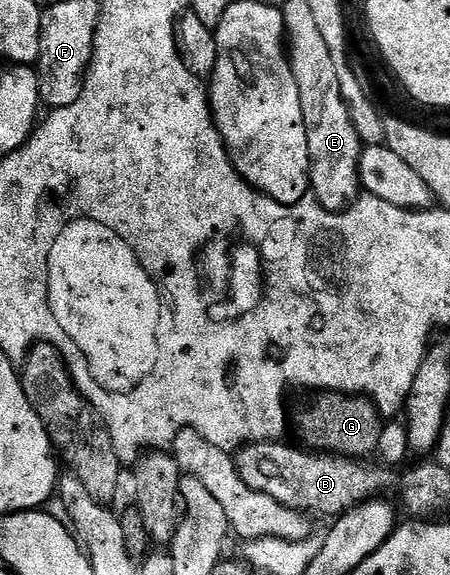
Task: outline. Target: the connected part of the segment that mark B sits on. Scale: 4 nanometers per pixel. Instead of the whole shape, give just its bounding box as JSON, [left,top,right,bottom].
[233,441,395,519]

